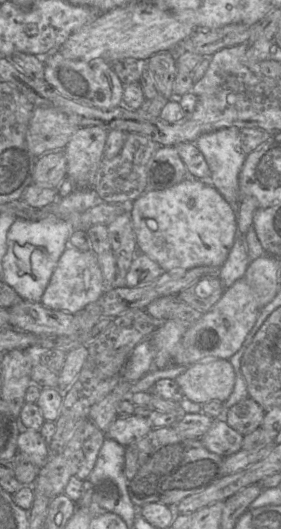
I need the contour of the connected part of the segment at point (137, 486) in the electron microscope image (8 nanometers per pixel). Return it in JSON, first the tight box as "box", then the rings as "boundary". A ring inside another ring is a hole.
{"box":[124,426,224,508],"boundary":[[[172,426],[153,428],[147,435],[125,449],[124,474],[129,497],[137,508],[150,503],[177,505],[185,497],[204,491],[224,477],[223,459],[224,457],[207,450],[200,438],[183,437]]]}

